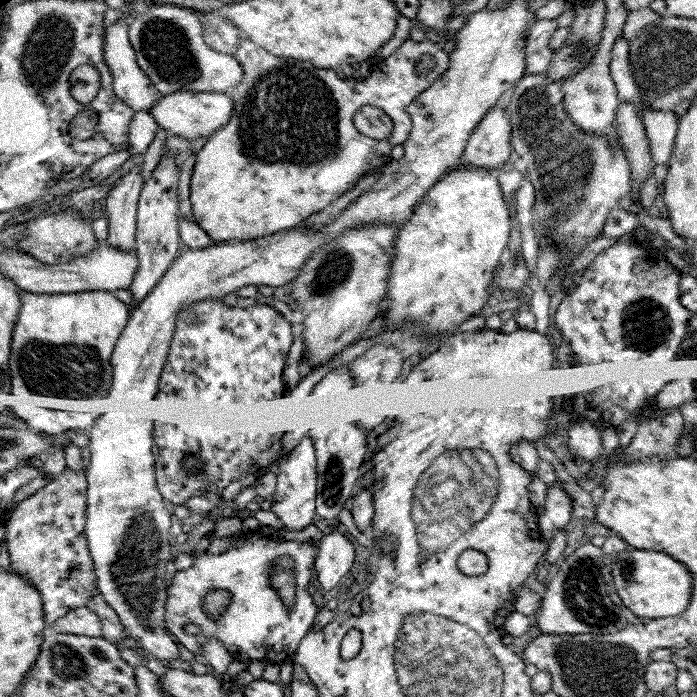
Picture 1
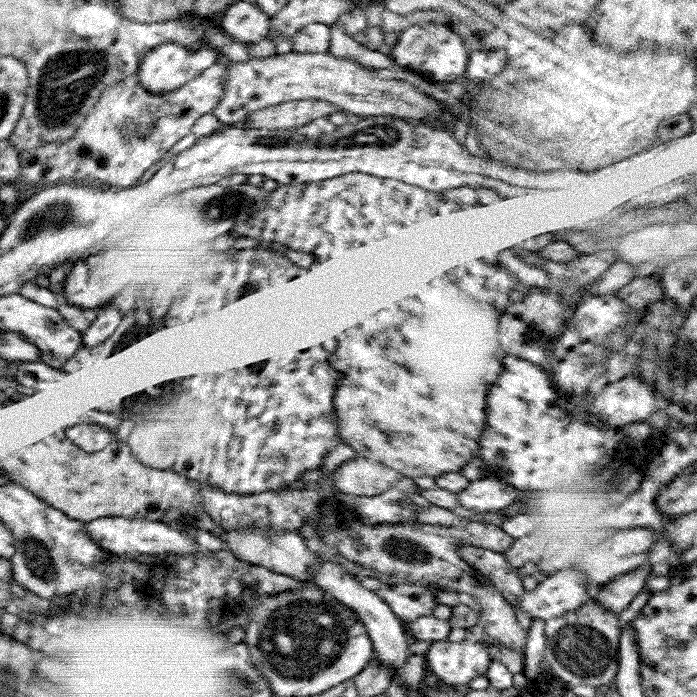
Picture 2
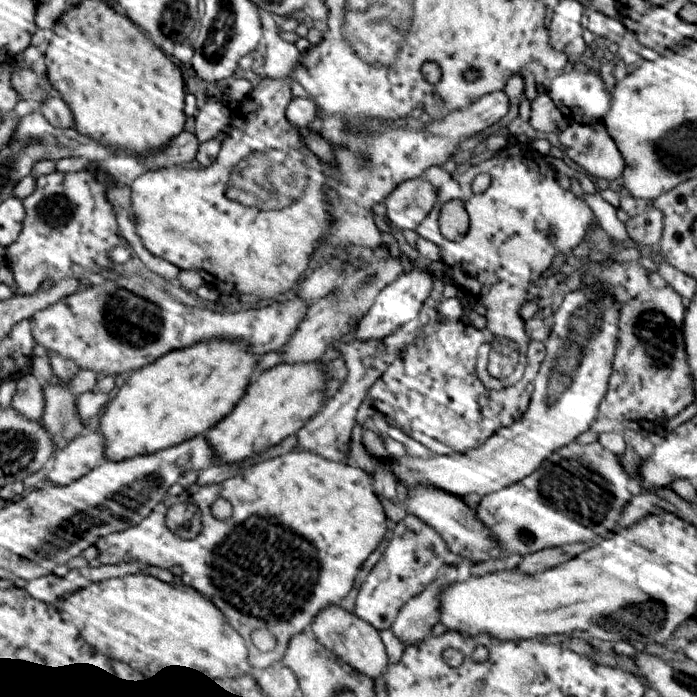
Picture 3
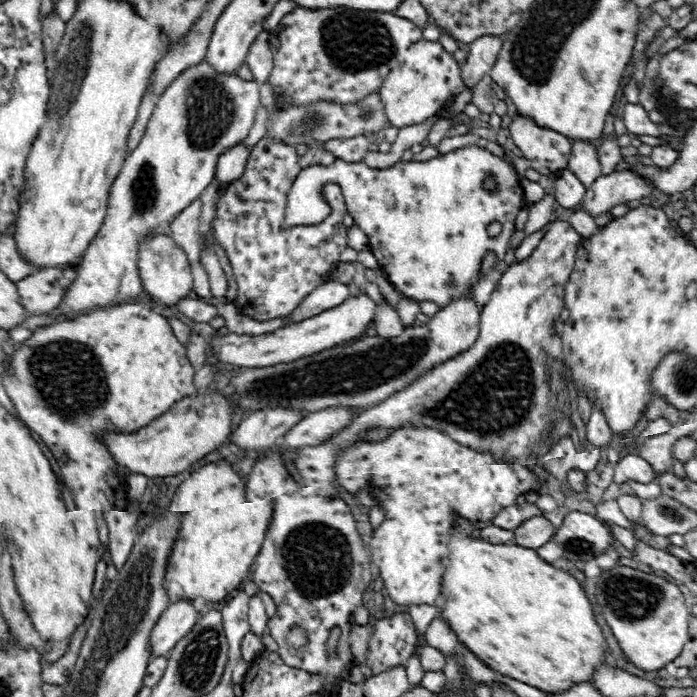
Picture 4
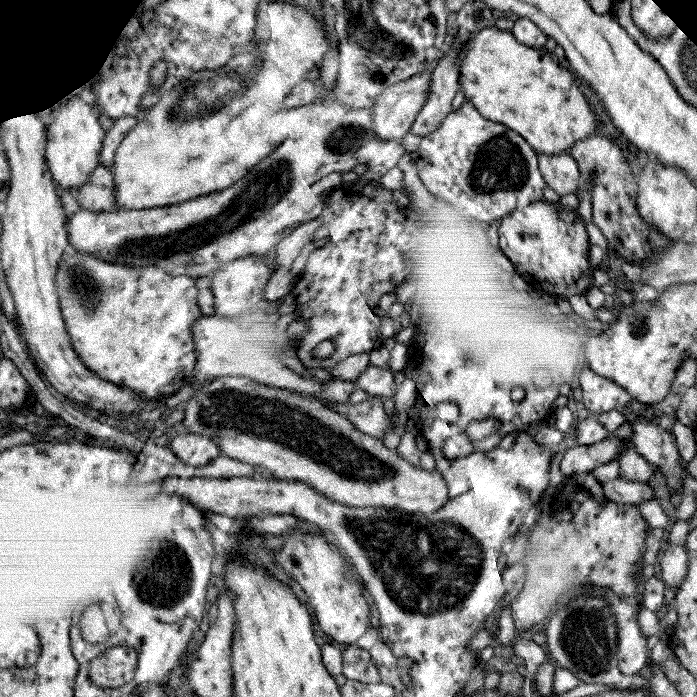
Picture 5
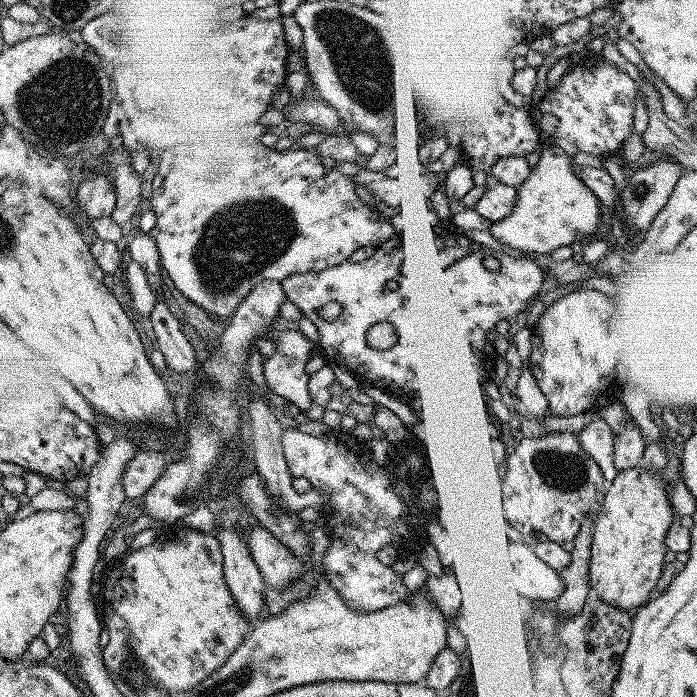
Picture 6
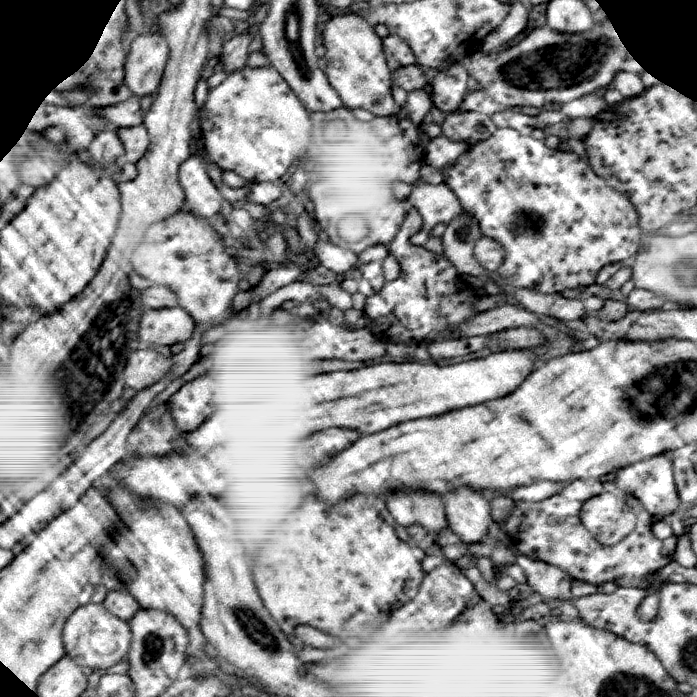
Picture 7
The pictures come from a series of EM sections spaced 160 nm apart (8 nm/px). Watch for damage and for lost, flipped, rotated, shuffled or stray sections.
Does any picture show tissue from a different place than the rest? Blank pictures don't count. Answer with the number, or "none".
2

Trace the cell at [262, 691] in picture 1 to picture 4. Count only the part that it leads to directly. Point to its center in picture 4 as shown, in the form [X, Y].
[567, 190]

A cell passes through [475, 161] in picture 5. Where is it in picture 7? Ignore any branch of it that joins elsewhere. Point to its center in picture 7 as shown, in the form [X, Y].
[183, 253]

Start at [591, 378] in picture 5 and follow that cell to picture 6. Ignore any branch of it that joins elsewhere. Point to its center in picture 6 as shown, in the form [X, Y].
[497, 203]

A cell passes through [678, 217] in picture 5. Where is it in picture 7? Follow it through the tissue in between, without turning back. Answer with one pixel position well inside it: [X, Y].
[145, 59]

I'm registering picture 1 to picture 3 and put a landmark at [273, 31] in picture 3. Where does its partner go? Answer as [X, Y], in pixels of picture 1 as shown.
[544, 613]

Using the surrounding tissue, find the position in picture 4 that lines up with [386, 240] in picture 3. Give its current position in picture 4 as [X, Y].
[421, 334]

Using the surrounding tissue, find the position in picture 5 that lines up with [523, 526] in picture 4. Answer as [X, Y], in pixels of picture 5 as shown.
[352, 673]

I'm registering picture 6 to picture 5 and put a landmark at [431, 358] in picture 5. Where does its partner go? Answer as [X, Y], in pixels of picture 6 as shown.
[355, 360]

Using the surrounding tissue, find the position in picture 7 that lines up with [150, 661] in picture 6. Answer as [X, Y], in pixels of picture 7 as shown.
[304, 613]

